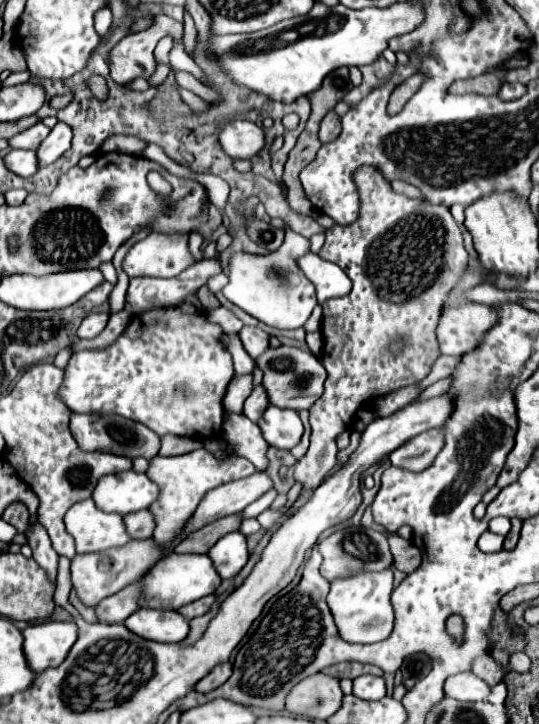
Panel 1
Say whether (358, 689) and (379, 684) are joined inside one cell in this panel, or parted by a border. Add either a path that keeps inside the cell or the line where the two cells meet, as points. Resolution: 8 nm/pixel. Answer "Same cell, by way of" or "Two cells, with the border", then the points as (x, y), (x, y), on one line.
Same cell, by way of (361, 694)

